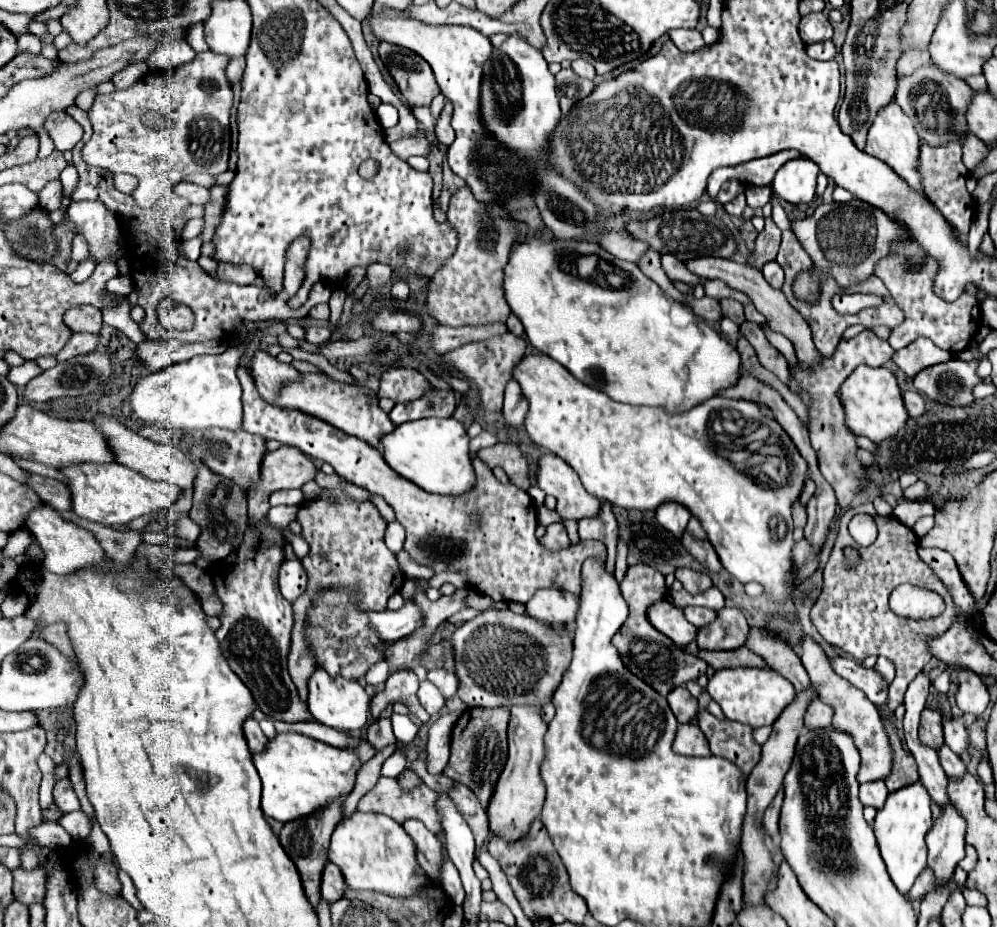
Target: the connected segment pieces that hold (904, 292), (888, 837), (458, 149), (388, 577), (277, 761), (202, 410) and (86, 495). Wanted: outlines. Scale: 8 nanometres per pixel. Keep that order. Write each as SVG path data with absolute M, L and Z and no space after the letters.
M916 240L892 242L890 256L886 256L884 260L880 260L876 264L874 274L886 284L892 298L898 302L898 306L902 306L902 310L906 314L906 320L898 328L892 330L892 336L888 340L888 344L894 350L906 348L910 342L914 342L920 336L930 338L936 346L940 346L942 350L948 350L952 354L958 354L970 346L972 334L980 326L978 300L968 294L961 295L960 300L954 300L954 302L946 302L942 298L938 298L932 290L936 270L938 270L938 264L934 262L934 258L930 254L926 254L924 248L920 248L920 244Z
M916 780L910 786L904 786L902 790L890 792L882 810L878 810L874 818L874 832L876 832L876 840L880 846L880 854L886 862L892 882L902 894L908 894L918 874L926 868L928 850L926 850L924 838L932 826L930 804L932 804L930 794L926 794L926 788L922 786L922 782Z
M376 10L372 14L372 30L378 40L386 40L420 54L434 70L442 94L454 104L452 128L456 130L456 140L448 146L448 164L452 172L464 178L476 200L498 202L516 222L524 222L528 228L540 232L544 228L544 220L534 200L536 162L530 162L530 158L502 146L502 142L498 142L482 124L480 84L482 66L492 54L490 40L468 26L426 26L404 18L388 20L384 12L376 14Z
M330 490L330 496L336 500L310 500L304 502L298 512L298 522L302 524L302 538L308 542L310 552L302 558L302 564L308 574L306 592L294 602L294 630L292 630L292 648L288 656L288 672L292 682L298 688L300 700L306 702L308 696L308 678L316 670L306 654L306 642L302 642L302 626L306 626L306 612L310 610L312 596L322 588L352 588L362 594L362 610L382 612L392 594L402 588L404 574L396 562L396 556L384 544L386 520L380 516L378 508L372 502L356 502L340 490Z
M278 734L262 754L254 756L254 766L262 778L262 810L282 824L312 816L336 798L350 794L360 764L354 750L334 748L302 734Z
M248 334L240 346L226 348L218 356L194 356L186 362L172 364L154 374L142 376L130 392L130 406L134 414L148 422L162 422L164 426L178 428L226 428L240 430L242 424L242 386L236 378L236 368L242 352L250 344L254 334Z
M114 462L114 464L82 464L82 466L70 466L70 470L62 470L66 478L70 478L70 492L74 502L74 512L80 518L100 522L104 526L112 524L128 524L134 518L140 518L144 514L160 512L170 508L180 500L182 490L178 486L170 486L166 482L154 482L148 478L142 478L142 474Z

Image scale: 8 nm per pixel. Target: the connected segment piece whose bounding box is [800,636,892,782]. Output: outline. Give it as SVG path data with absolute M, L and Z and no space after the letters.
M812 636L804 638L800 660L802 660L802 666L806 668L806 672L812 680L812 686L818 690L818 698L834 708L832 728L838 732L850 734L854 740L854 746L860 752L862 762L860 762L860 770L858 770L858 780L860 782L884 780L886 774L890 774L892 758L890 758L890 742L886 738L886 730L882 726L878 708L866 698L866 694L862 690L854 688L850 682L846 682L838 674L834 674L834 670L830 668L826 652L820 648L820 644Z

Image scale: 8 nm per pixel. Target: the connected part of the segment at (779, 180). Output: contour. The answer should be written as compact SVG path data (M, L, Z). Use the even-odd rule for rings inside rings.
M808 158L790 160L776 172L772 190L792 204L812 202L816 194L818 172L818 166Z

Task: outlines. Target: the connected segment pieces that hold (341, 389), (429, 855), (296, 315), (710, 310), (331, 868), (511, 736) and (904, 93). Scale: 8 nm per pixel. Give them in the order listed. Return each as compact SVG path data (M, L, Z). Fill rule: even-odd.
M322 372L314 374L302 374L300 382L288 384L280 390L276 406L280 408L296 408L306 414L312 414L316 418L322 418L324 422L344 430L350 436L356 436L368 444L380 444L380 438L384 434L390 434L394 430L394 424L390 422L388 414L384 414L378 406L376 392L368 390L366 386L356 384L340 384L336 380L330 380Z
M418 820L404 822L404 830L410 834L418 848L418 862L422 868L426 868L426 874L432 882L440 884L440 868L444 864L444 844L422 826Z
M70 106L70 110L66 110L66 112L84 128L82 140L72 148L74 168L78 170L78 176L80 176L78 186L76 186L76 190L72 192L72 200L74 200L74 202L80 202L80 200L100 200L100 202L118 218L120 228L122 228L122 234L124 234L126 240L128 240L128 248L142 248L140 260L136 258L132 278L134 278L134 286L138 288L138 306L142 306L144 312L146 312L146 318L144 318L144 322L140 324L140 330L146 332L150 340L166 340L166 330L172 334L173 338L184 342L206 342L206 340L212 340L212 338L220 338L220 340L224 338L224 340L228 340L230 334L234 334L234 326L238 326L240 322L244 324L244 322L266 322L266 320L276 320L276 322L300 320L300 318L306 318L306 314L308 314L308 310L304 310L304 308L314 308L314 306L320 304L320 302L328 302L332 290L330 290L330 286L328 286L326 282L316 282L316 284L312 286L312 290L310 290L308 302L306 302L302 308L292 310L292 308L286 306L282 294L272 294L272 292L270 292L268 288L264 288L264 286L238 286L238 284L230 284L230 282L216 282L216 280L212 280L212 278L198 266L198 262L186 260L186 256L182 256L182 252L180 252L182 230L184 230L184 226L186 226L186 222L188 222L186 218L182 218L182 214L184 214L184 210L190 206L190 202L188 202L186 198L180 198L180 202L178 202L180 208L178 208L178 210L174 208L174 216L170 218L170 224L166 224L166 222L162 224L162 210L158 210L158 208L156 208L156 210L142 210L142 208L138 208L132 196L126 196L126 194L122 194L122 192L118 192L118 190L114 188L114 184L112 184L112 174L110 174L110 172L106 172L106 170L102 170L102 168L94 168L94 166L84 164L80 152L82 152L82 146L90 140L90 132L92 132L92 130L90 130L88 114L86 114L84 110L80 110L78 106ZM148 254L160 254L160 258L154 258L154 262L150 264L150 268L152 268L152 270L162 270L162 272L160 272L160 278L158 278L156 272L150 272L150 286L148 286ZM154 306L158 306L158 320L160 320L160 324L162 324L166 330L162 330L162 326L158 328L158 320L154 318Z
M692 292L684 294L684 298L686 298L686 304L692 308L692 312L694 312L696 316L704 318L706 322L718 322L718 320L722 318L722 312L720 312L720 304L718 304L718 300L708 298L708 296L704 296L704 298L698 300L698 298L694 298Z
M328 862L326 868L324 868L324 874L322 874L322 898L332 904L332 902L336 902L336 900L340 900L344 896L346 888L348 886L346 886L338 866Z
M512 706L512 718L508 724L508 760L498 776L490 802L486 806L490 832L504 838L508 844L518 842L530 830L532 820L540 816L546 788L540 778L540 764L544 760L544 734L548 726L540 718L540 708Z
M932 64L918 68L912 76L898 80L896 102L904 110L904 114L914 122L918 136L930 146L946 146L954 140L962 140L968 134L966 110L972 100L972 88L958 78L950 78L948 74L940 74Z

